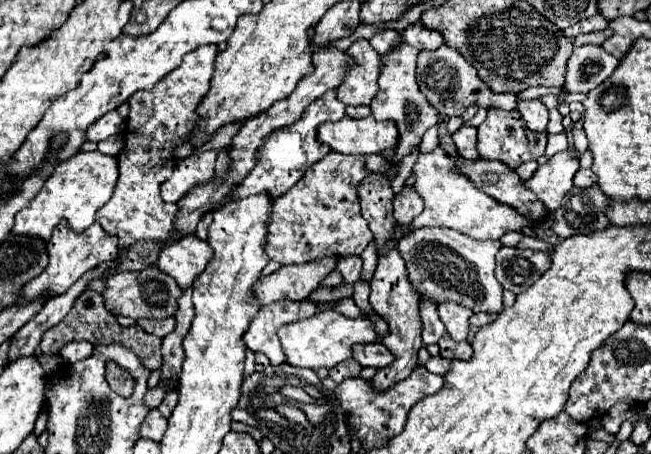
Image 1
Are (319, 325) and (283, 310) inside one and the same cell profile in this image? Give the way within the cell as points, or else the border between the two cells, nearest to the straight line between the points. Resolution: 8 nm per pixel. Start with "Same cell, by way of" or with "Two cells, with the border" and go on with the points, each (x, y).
Two cells, with the border (286, 363), (286, 357), (281, 349), (279, 336), (277, 335), (278, 330), (283, 325), (303, 319), (310, 319), (322, 308)

